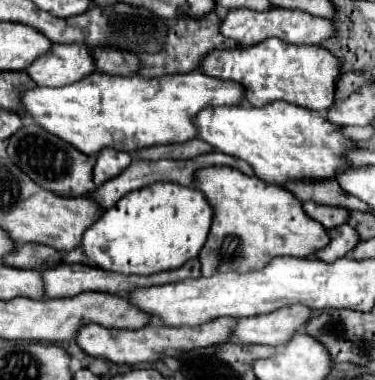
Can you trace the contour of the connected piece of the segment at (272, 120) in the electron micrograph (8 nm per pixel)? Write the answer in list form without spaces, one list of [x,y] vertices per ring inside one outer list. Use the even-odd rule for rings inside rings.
[[[271,101],[259,109],[245,103],[207,107],[195,115],[193,123],[199,139],[227,155],[247,161],[259,179],[275,185],[287,179],[333,177],[349,165],[341,157],[343,151],[355,149],[353,141],[341,135],[341,127],[331,125],[325,117],[313,117],[311,111],[285,101]]]

